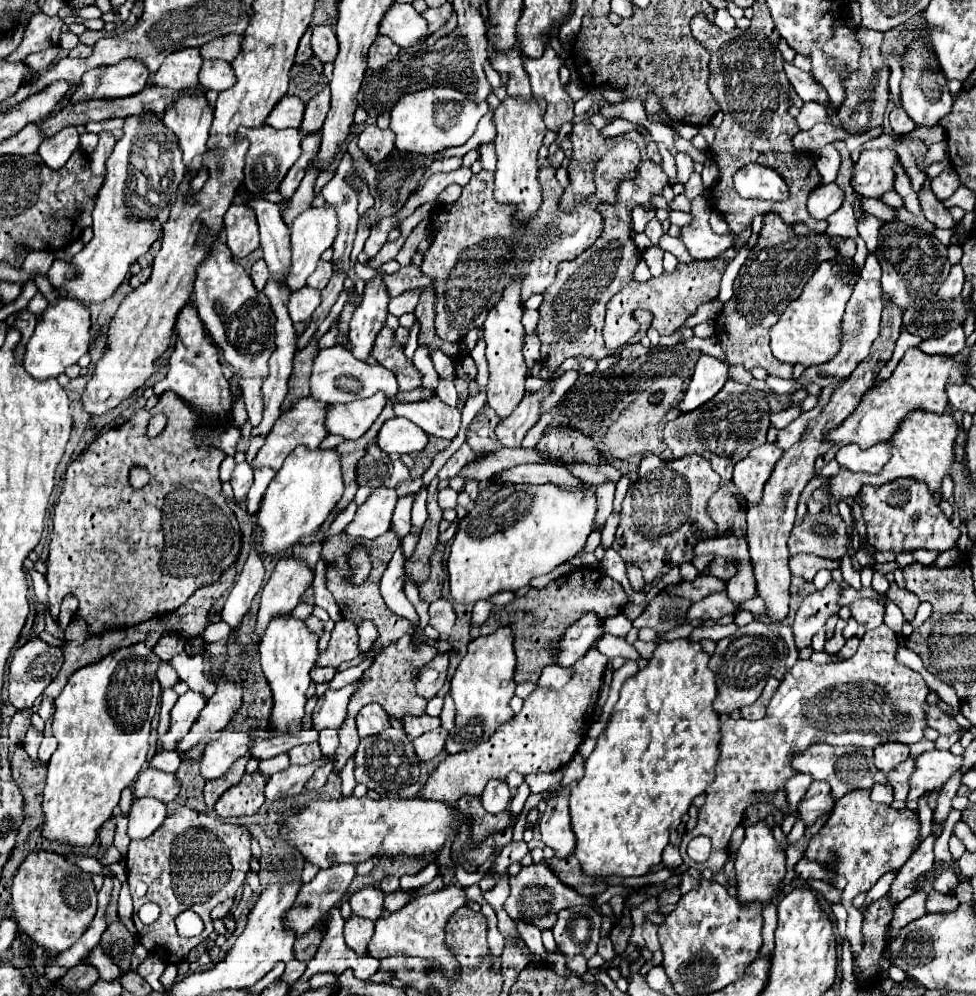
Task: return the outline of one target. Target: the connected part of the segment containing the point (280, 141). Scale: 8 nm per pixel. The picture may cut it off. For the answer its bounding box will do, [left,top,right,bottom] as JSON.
[245,125,301,197]

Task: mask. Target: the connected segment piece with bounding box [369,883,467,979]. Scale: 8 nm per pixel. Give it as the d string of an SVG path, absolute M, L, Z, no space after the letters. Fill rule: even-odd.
M455 883L451 887L445 887L441 891L421 895L413 899L403 911L383 911L383 917L375 921L375 935L369 941L369 955L383 959L389 955L419 955L419 957L433 957L445 971L445 975L451 979L459 975L459 969L455 967L455 959L451 959L451 953L447 951L443 939L445 939L445 925L449 917L467 903L465 887Z

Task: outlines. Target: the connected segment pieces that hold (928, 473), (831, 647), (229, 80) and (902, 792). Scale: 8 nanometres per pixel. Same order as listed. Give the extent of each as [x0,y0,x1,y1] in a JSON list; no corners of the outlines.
[[827,409,957,503],[825,631,845,655],[199,59,235,91],[875,759,915,799]]

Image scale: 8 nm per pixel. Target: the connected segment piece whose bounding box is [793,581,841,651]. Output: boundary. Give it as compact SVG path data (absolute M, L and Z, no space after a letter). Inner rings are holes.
M831 581L823 591L807 595L793 621L793 639L797 651L811 645L811 637L825 625L825 621L839 611L837 601L841 597L841 587Z

